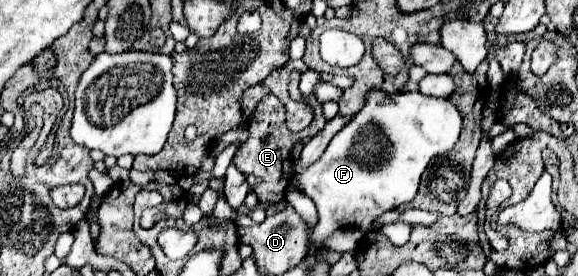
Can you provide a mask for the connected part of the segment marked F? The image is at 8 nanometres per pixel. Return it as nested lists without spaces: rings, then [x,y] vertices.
[[[370,90],[370,92],[366,94],[366,102],[364,102],[364,106],[360,108],[360,112],[348,122],[348,126],[344,126],[344,130],[340,130],[340,134],[336,134],[336,136],[332,138],[332,142],[328,144],[328,148],[326,148],[326,152],[322,154],[322,158],[320,158],[314,166],[310,166],[310,168],[300,176],[300,180],[298,180],[298,188],[300,188],[302,192],[306,192],[306,196],[310,196],[310,198],[314,200],[314,204],[318,206],[318,216],[320,216],[320,220],[318,220],[318,224],[316,224],[314,240],[322,244],[322,242],[324,242],[334,230],[338,230],[338,228],[360,228],[362,232],[368,232],[368,230],[370,230],[370,224],[372,224],[382,212],[394,210],[394,208],[398,208],[400,204],[412,202],[414,196],[416,196],[416,192],[418,192],[420,176],[424,174],[426,166],[430,164],[430,160],[432,160],[436,154],[448,152],[448,150],[452,150],[452,148],[456,146],[458,136],[460,136],[460,130],[462,130],[462,116],[460,116],[460,112],[456,110],[456,106],[450,102],[450,98],[432,98],[432,96],[424,96],[424,94],[420,94],[420,92],[396,92],[396,94],[386,94],[384,90]]]

